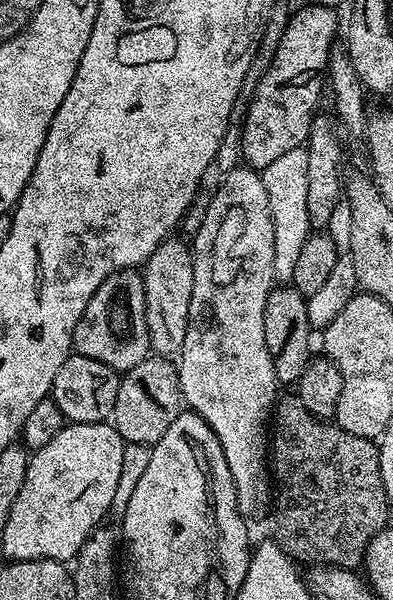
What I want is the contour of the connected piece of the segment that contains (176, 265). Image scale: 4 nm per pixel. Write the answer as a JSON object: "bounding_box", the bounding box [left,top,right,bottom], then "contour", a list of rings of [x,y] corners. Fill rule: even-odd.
{"bounding_box":[141,240,193,355],"contour":[[[174,240],[162,241],[141,269],[145,283],[145,323],[149,327],[149,343],[159,355],[175,355],[183,348],[185,331],[189,327],[189,299],[193,299],[193,253],[188,242],[186,245],[183,241]]]}

